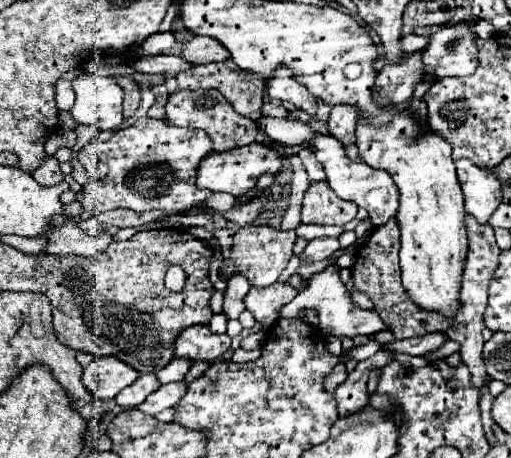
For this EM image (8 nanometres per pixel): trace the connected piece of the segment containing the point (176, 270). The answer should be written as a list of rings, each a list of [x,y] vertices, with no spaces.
[[[171,265],[171,268],[168,268],[165,276],[165,286],[173,292],[179,292],[183,290],[185,286],[185,272],[180,265]]]

